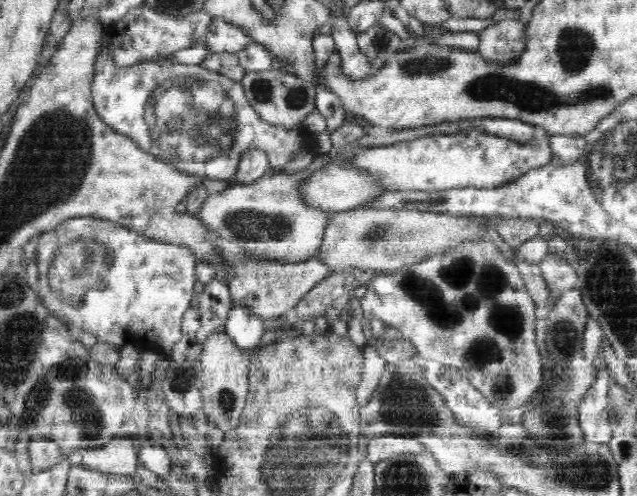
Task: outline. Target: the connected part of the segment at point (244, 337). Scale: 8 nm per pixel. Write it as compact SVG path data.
M232 304L228 312L225 332L237 347L248 351L257 350L268 339L262 325L264 319L254 315L242 304Z

